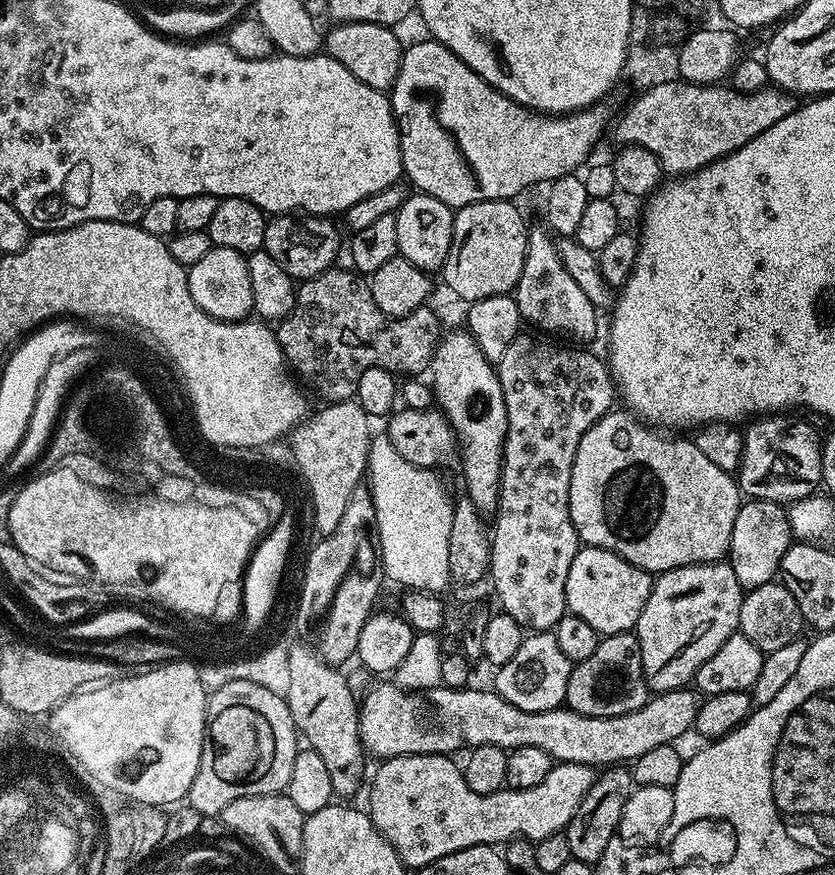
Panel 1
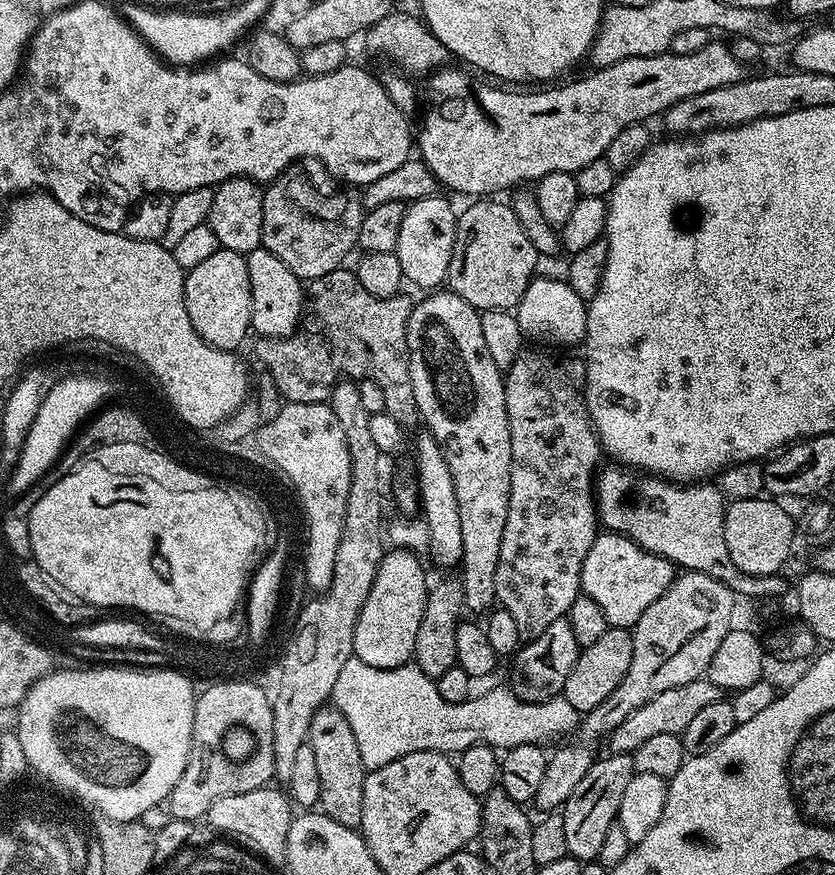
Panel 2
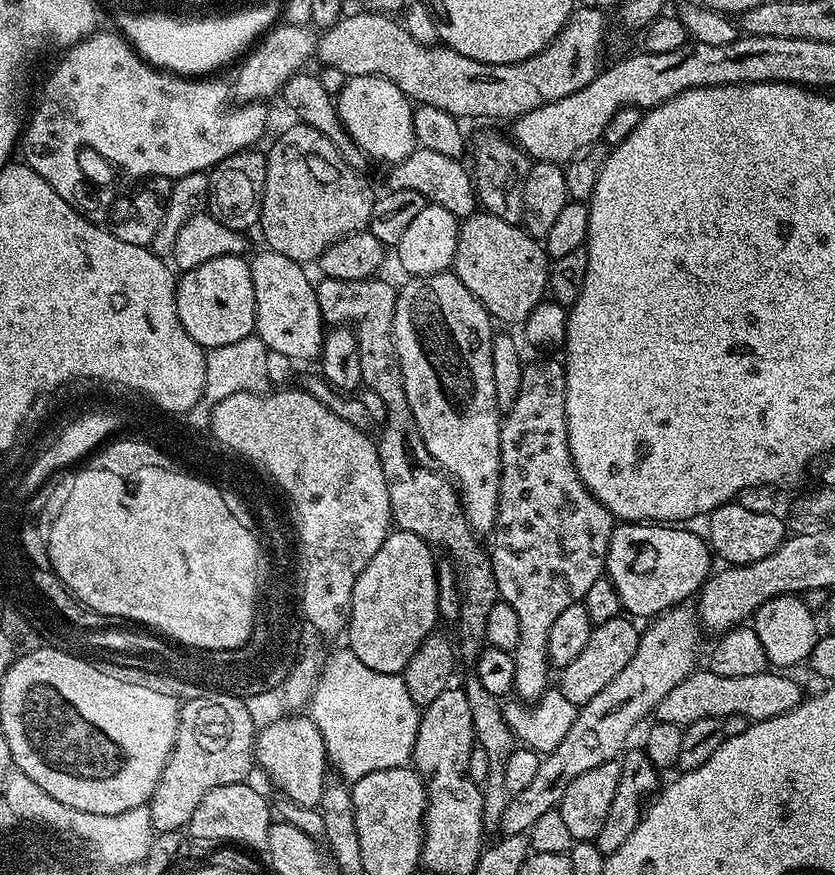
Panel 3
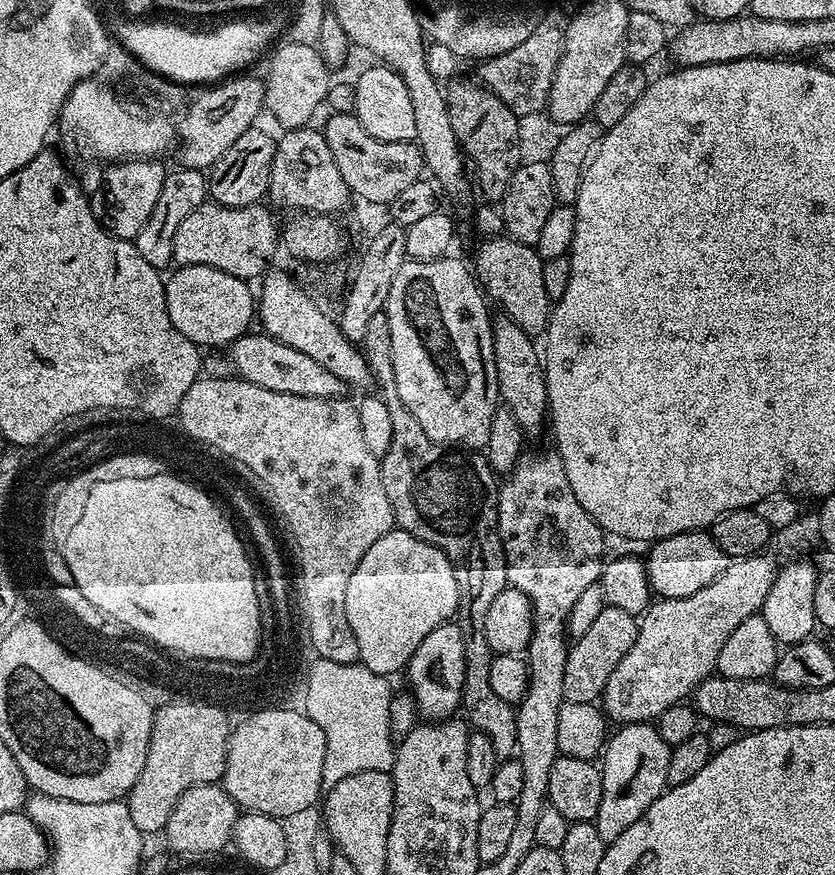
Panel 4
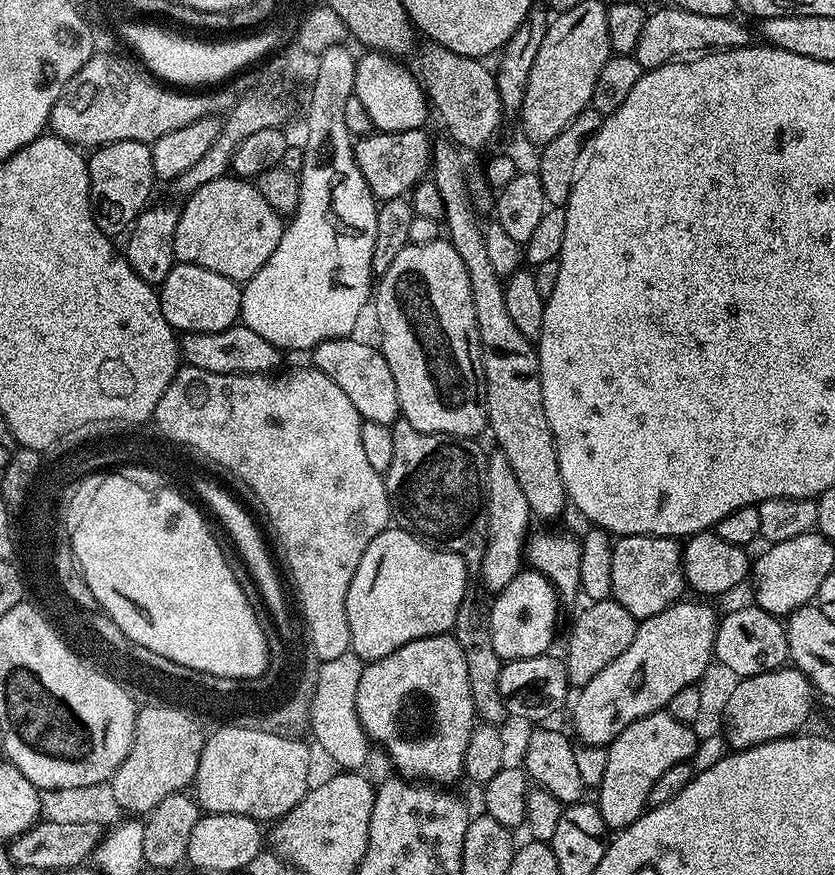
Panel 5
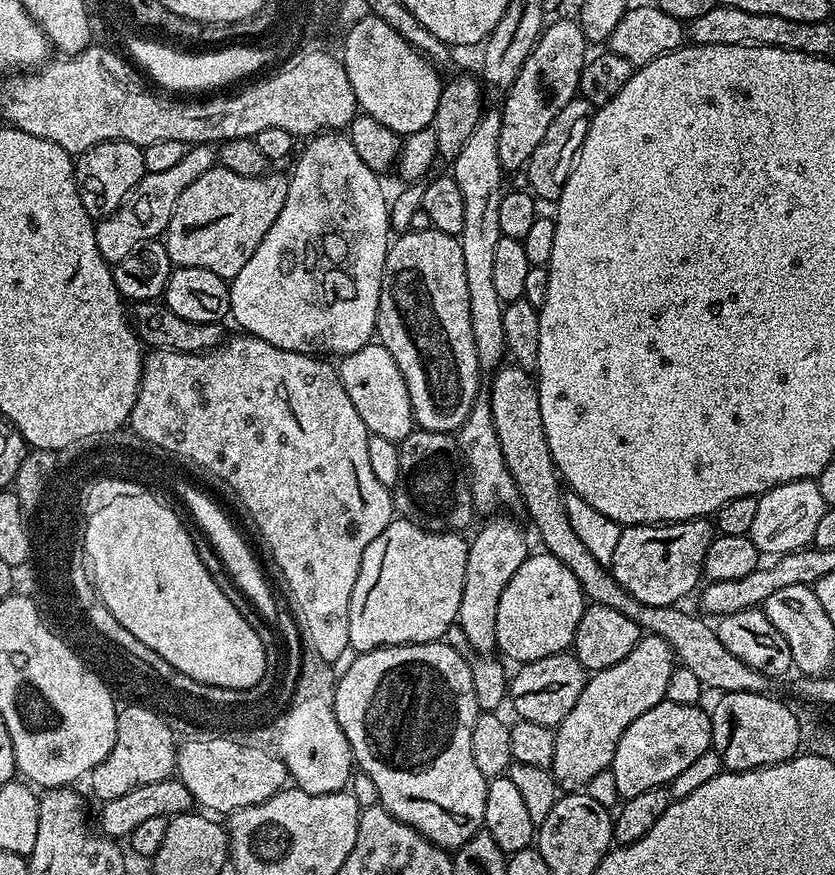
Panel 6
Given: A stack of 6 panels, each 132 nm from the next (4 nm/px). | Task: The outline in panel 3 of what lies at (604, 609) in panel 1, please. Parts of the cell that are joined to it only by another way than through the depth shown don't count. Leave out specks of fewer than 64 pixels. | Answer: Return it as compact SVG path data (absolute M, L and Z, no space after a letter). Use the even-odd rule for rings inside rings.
M620 522L612 529L608 557L604 563L606 578L614 586L620 607L629 617L655 618L670 608L683 605L695 597L713 571L714 553L705 537L691 532L688 526L669 526L659 522Z

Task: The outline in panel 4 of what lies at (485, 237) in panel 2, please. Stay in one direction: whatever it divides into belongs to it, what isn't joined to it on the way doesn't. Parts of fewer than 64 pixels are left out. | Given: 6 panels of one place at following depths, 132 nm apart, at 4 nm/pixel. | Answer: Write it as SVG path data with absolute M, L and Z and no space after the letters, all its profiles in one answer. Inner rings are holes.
M501 234L495 238L483 241L484 245L476 252L474 275L487 299L493 305L501 308L503 315L515 322L528 336L533 338L543 337L548 331L548 317L550 315L550 301L546 294L546 285L542 279L542 266L544 261L536 253L535 247L523 244L517 240L509 240L507 235Z

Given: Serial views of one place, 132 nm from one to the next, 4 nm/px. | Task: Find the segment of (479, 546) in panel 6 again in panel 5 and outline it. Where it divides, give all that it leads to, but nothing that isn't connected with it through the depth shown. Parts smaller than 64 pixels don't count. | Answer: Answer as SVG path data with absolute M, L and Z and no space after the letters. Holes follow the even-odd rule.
M499 450L488 456L484 496L488 499L488 541L479 553L480 580L492 594L501 592L526 564L526 545L530 539L528 520L533 519L530 506L526 506L526 494L518 486L518 477L513 467Z

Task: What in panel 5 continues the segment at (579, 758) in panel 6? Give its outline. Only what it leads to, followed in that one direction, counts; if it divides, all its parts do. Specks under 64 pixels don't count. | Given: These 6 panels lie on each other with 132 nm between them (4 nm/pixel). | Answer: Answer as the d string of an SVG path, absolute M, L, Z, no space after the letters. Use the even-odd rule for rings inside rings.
M677 602L669 606L666 610L662 610L662 614L654 614L650 618L639 621L636 625L636 633L634 634L634 642L630 642L630 646L626 646L626 651L623 654L618 654L618 658L614 658L614 662L610 662L610 666L606 666L606 670L601 670L595 678L590 678L590 682L586 682L579 689L580 692L575 693L574 703L572 708L572 728L571 731L578 737L583 738L581 740L590 746L607 746L612 743L613 740L618 738L618 734L622 734L622 730L626 730L626 726L630 726L630 722L638 722L638 718L646 718L650 714L667 709L670 698L674 698L674 694L678 694L678 690L683 688L691 688L704 676L704 671L708 668L708 663L711 665L714 660L714 649L716 647L716 626L718 623L718 612L715 612L711 608L711 603L700 602L704 604L684 604L685 602Z

